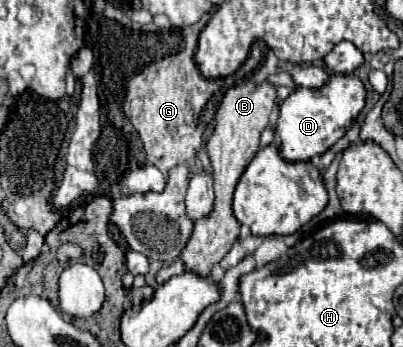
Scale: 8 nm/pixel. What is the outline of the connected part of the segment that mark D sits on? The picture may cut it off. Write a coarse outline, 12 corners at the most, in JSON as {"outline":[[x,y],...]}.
{"outline":[[332,75],[282,103],[284,161],[310,161],[346,135],[366,89]]}

